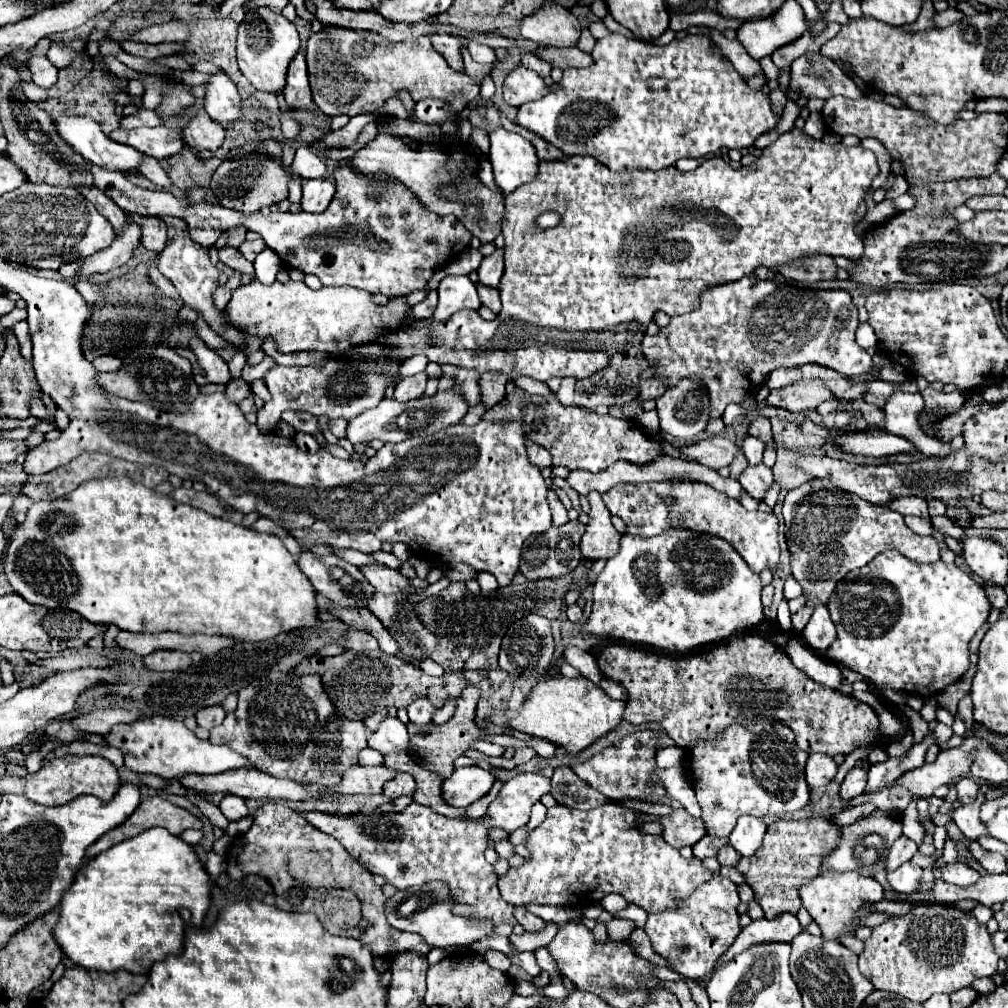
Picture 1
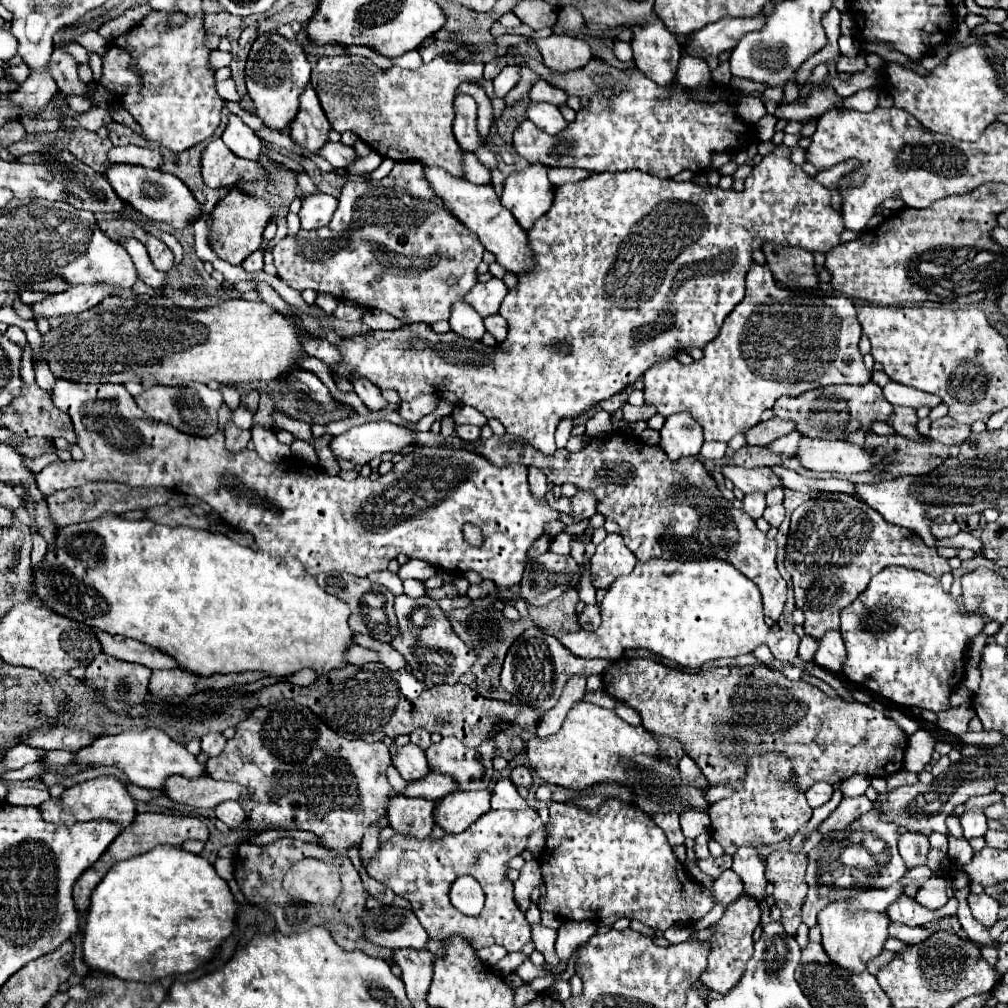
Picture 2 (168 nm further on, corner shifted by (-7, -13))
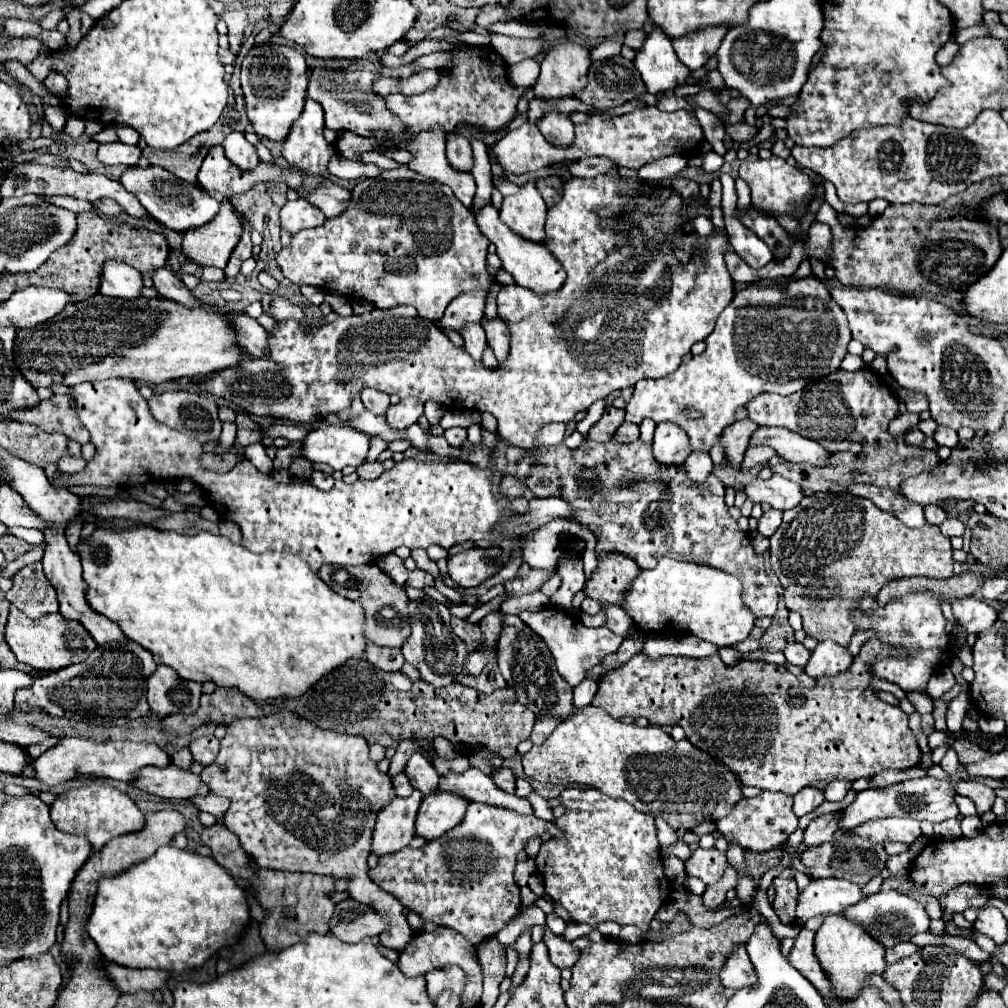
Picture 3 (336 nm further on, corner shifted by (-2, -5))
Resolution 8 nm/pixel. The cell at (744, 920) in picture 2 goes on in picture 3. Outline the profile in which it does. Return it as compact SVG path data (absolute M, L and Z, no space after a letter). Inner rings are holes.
M744 946L734 950L734 954L730 954L730 958L726 960L726 966L720 970L720 980L726 988L734 988L734 990L756 984L758 978L756 978L754 966L752 966Z

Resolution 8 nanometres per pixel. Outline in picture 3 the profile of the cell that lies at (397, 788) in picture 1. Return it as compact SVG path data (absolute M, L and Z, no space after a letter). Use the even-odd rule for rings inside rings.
M414 790L412 796L396 796L380 814L372 834L372 852L376 856L394 854L410 844L414 834L414 818L422 802L422 792Z

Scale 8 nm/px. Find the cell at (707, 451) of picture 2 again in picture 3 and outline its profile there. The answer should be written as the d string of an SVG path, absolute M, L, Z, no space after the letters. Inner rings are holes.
M690 454L684 462L684 470L694 484L704 484L706 478L712 474L712 460L710 454Z

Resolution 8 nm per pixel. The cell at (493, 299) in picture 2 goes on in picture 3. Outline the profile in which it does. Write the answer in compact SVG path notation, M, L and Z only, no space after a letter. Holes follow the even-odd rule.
M476 290L474 294L462 294L448 304L444 316L438 320L440 330L462 332L468 324L480 324L484 316L484 292Z

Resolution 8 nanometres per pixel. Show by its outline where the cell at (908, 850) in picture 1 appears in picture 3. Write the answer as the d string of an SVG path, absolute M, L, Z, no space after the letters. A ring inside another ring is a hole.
M876 818L876 820L866 820L864 824L852 828L852 832L864 840L884 846L888 842L912 844L922 830L920 822L912 818Z

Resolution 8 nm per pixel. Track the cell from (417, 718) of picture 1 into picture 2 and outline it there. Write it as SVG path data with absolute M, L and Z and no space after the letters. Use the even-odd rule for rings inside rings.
M417 728L413 734L411 734L411 742L413 744L417 744L417 746L421 746L423 750L427 750L429 746L431 746L431 738L429 738L431 734L425 730L425 728Z

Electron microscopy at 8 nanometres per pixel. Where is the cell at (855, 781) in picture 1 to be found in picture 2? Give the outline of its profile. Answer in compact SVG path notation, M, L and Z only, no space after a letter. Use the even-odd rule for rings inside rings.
M863 794L855 798L843 798L837 810L819 826L819 832L831 832L831 830L843 830L849 826L855 818L859 818L863 812L871 810L873 802Z

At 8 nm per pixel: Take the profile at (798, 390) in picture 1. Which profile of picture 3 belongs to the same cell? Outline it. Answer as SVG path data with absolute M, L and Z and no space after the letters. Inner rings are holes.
M746 418L746 420L740 420L740 422L734 422L732 426L724 428L724 432L722 432L722 436L720 436L720 444L724 446L724 456L726 456L726 460L730 462L730 466L732 466L734 470L740 470L744 452L746 452L746 448L748 448L750 434L752 434L756 428L758 428L758 426L754 426L754 422L750 422L748 418Z

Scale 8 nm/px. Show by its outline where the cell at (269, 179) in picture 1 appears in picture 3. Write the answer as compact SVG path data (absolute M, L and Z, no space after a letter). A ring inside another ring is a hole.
M222 202L222 210L214 222L200 226L198 230L190 230L184 234L182 252L188 260L198 266L214 266L224 268L238 238L242 234L242 218L232 206L232 202Z

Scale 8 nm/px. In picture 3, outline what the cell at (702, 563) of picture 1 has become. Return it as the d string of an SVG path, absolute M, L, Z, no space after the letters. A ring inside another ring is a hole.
M662 558L654 570L640 570L634 586L628 590L622 606L634 620L640 632L658 630L654 622L662 622L662 628L670 634L692 634L718 646L730 646L748 638L754 628L754 616L742 606L740 580L722 570L710 570L690 562L678 562Z

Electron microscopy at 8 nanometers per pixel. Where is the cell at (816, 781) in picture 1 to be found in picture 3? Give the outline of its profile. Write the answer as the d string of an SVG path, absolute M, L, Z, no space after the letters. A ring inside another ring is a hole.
M806 786L806 788L802 788L802 790L794 796L794 806L792 806L792 810L794 810L794 814L796 814L798 818L802 818L802 816L806 816L808 812L812 812L814 808L818 808L822 802L824 802L824 792L818 790L818 788Z

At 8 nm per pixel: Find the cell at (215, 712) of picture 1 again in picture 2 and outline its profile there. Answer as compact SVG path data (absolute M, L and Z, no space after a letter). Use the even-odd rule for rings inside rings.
M209 732L209 734L205 734L205 736L201 738L201 748L203 748L203 752L207 752L209 756L217 756L217 754L221 754L221 750L225 748L225 742L227 742L227 738L225 738L223 734L219 734L219 732Z

